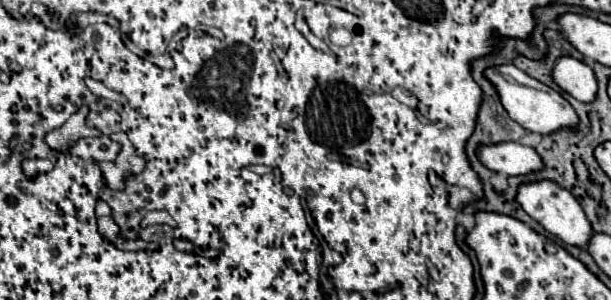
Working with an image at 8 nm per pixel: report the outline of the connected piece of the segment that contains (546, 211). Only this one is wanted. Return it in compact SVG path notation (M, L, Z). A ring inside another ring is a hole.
M539 181L539 183L527 183L519 187L517 193L517 201L521 203L523 211L533 217L545 231L553 233L555 237L559 237L563 243L567 245L575 245L581 249L587 249L591 237L593 237L593 229L591 223L585 215L585 211L581 209L579 201L563 187L559 187L553 181Z

